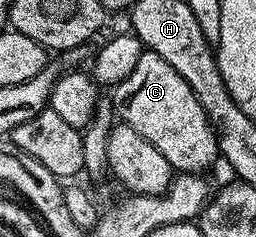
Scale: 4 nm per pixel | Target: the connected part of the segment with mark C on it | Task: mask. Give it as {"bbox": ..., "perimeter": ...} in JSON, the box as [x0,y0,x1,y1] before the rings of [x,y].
{"bbox":[113,52,220,172],"perimeter":[[[144,52],[141,60],[137,60],[137,68],[114,87],[113,101],[122,125],[137,128],[169,160],[172,171],[203,172],[220,157],[214,129],[190,84],[161,56]]]}

